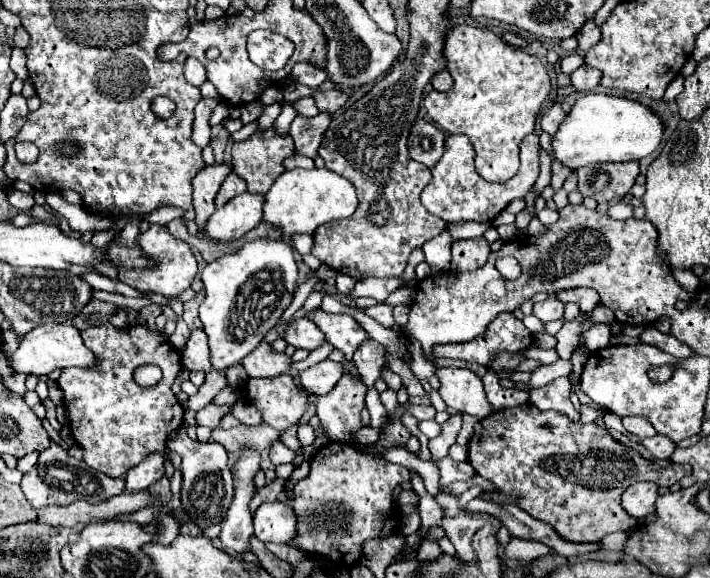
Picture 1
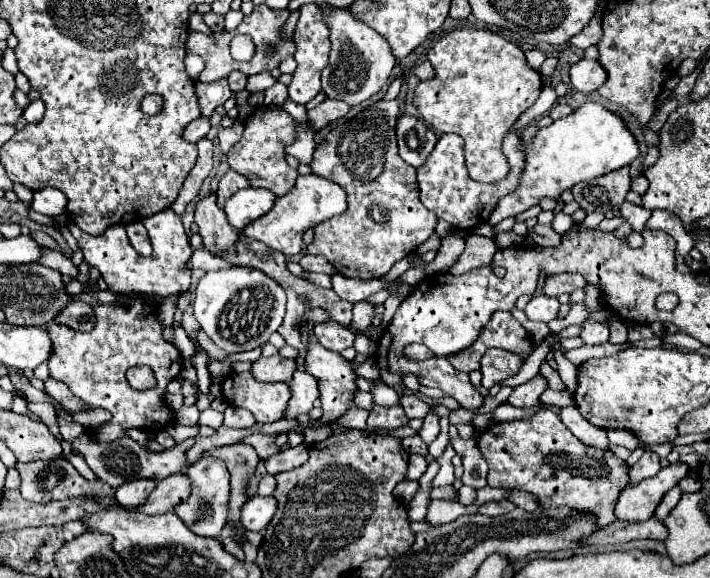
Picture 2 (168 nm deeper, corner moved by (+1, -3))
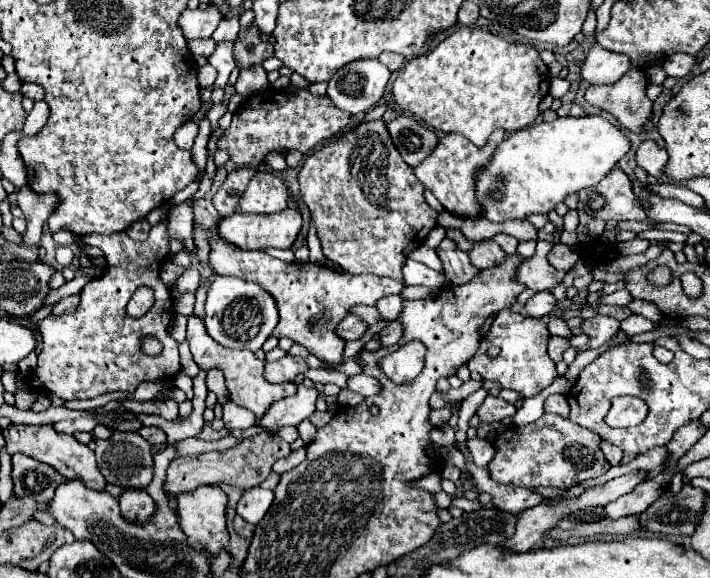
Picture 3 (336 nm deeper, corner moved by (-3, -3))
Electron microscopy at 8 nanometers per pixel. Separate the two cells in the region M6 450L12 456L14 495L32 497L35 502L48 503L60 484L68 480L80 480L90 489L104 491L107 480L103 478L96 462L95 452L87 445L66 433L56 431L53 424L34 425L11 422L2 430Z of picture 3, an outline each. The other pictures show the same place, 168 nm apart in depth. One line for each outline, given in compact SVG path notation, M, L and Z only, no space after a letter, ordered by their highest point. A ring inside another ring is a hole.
M11 422L11 425L3 429L2 432L9 455L27 455L27 457L55 468L60 475L64 475L68 480L80 480L90 489L105 490L107 480L103 478L103 474L99 470L95 452L90 450L87 445L78 443L72 435L56 431L53 424L34 425Z
M12 455L14 495L48 503L60 484L68 481L59 471L27 455Z

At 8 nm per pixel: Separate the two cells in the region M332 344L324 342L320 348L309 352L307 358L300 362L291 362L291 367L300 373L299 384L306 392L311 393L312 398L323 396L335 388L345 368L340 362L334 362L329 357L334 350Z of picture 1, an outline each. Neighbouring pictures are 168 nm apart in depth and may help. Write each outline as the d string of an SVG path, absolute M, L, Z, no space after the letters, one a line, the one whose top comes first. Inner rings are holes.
M324 342L320 348L316 348L312 352L309 352L307 358L300 362L291 362L291 367L296 368L296 370L301 373L312 366L316 366L318 362L325 360L329 357L330 353L334 350L334 346L332 344L328 344L328 342Z
M326 358L301 372L299 384L315 398L332 391L344 375L345 368L340 362Z

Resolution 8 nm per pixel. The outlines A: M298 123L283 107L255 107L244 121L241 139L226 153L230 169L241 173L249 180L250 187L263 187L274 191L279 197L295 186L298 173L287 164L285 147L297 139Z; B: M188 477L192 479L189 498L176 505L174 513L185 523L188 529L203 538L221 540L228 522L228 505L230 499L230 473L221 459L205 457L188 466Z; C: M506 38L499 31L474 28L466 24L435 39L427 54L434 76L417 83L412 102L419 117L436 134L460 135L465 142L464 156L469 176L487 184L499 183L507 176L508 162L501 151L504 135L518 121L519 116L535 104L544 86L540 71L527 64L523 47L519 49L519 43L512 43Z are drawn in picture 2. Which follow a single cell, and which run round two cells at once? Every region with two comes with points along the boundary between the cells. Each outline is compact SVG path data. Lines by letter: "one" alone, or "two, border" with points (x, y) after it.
A: one
B: one
C: one

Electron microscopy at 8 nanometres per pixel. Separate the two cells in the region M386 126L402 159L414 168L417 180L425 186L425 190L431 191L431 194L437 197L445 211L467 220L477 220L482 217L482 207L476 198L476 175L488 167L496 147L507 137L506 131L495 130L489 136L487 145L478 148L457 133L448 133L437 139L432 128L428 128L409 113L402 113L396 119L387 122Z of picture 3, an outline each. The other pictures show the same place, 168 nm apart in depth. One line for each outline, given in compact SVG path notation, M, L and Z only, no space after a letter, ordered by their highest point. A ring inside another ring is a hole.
M402 113L386 123L391 140L410 167L420 165L437 147L438 137L432 128L409 113Z
M503 129L495 130L489 136L487 145L478 148L463 135L446 134L438 139L437 147L433 152L420 165L414 167L417 180L425 186L425 190L431 191L431 194L437 197L445 211L461 219L477 220L482 217L482 207L476 198L476 175L488 167L496 147L504 141L506 135Z

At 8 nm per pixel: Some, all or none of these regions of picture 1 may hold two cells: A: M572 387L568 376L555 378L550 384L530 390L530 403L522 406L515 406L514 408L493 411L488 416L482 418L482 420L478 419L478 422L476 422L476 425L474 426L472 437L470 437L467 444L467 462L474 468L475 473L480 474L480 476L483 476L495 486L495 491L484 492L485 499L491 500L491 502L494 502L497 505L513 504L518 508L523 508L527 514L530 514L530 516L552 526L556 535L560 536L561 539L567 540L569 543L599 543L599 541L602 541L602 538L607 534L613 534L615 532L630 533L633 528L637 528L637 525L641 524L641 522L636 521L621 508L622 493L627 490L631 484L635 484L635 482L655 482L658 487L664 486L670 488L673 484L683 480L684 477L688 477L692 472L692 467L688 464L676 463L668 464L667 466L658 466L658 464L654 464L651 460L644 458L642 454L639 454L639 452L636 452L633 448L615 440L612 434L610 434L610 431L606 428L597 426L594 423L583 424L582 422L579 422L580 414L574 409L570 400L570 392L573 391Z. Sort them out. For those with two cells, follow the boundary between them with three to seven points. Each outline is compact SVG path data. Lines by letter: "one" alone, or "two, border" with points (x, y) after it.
A: two, border (530, 403), (540, 409), (555, 409), (564, 413), (570, 419), (578, 421)

